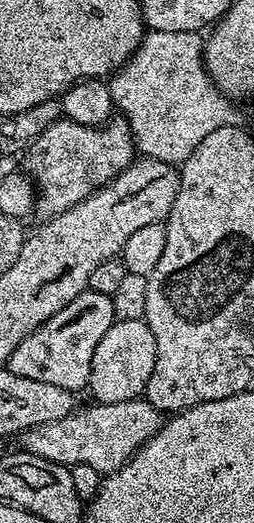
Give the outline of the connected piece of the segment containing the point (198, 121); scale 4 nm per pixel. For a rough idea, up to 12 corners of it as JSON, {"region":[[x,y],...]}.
{"region":[[148,30],[110,76],[142,156],[236,122],[198,32]]}

